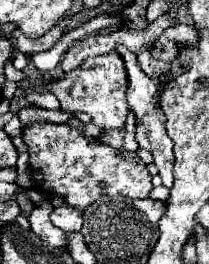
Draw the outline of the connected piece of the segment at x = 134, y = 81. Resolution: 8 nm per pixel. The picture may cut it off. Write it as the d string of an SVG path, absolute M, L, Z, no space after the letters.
M119 45L117 47L119 55L123 57L125 61L125 69L127 69L127 75L129 75L129 93L127 93L127 101L129 101L129 107L131 111L135 113L137 117L137 143L139 147L151 151L153 155L153 163L159 167L159 177L163 179L163 185L167 189L173 187L173 141L169 139L167 131L165 131L165 117L159 109L159 93L161 93L161 81L159 79L153 79L149 75L143 73L143 69L139 67L139 61L137 61L137 55L133 55L125 45Z

